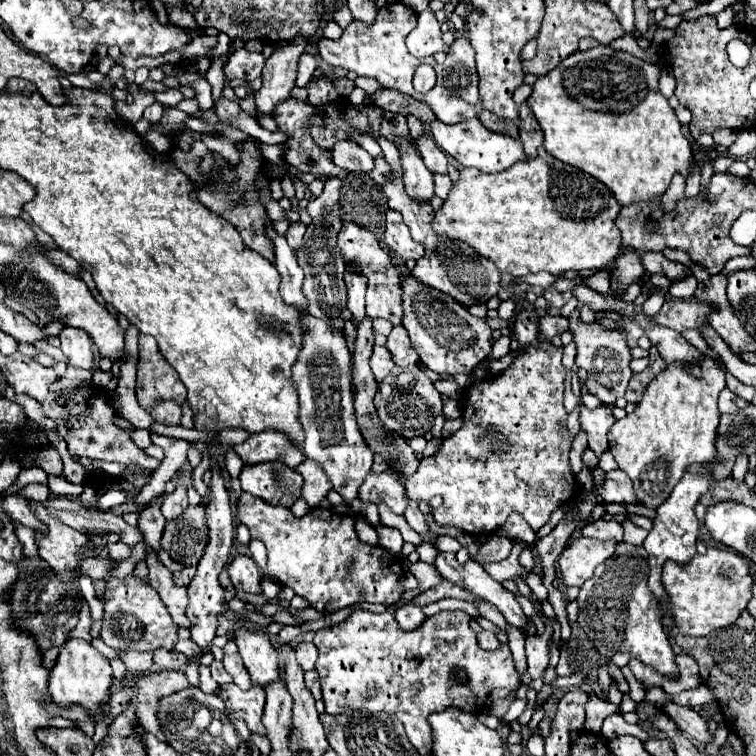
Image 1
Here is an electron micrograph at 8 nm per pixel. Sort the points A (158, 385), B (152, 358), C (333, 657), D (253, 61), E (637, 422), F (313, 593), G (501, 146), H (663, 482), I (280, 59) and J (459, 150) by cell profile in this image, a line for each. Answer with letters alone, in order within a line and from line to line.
A B
C
D
E H
F
G J
I

